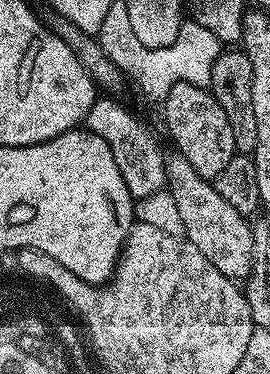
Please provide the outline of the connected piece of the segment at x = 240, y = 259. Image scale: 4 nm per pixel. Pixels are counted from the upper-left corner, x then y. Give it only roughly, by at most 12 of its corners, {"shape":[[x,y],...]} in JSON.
{"shape":[[166,154],[165,189],[184,237],[224,276],[245,280],[254,231],[211,179]]}

